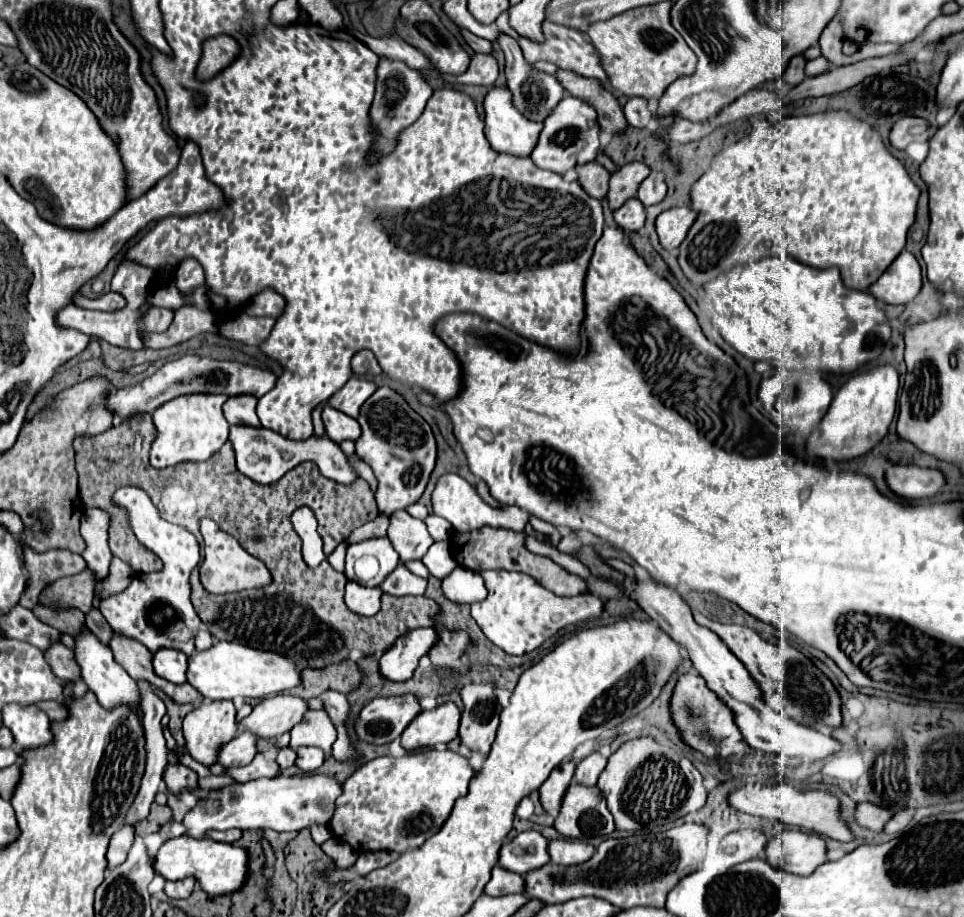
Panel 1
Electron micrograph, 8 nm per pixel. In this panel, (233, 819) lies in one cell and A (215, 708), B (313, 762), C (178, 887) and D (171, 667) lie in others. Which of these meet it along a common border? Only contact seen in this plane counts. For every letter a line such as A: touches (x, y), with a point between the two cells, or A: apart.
A: apart
B: touches (307, 772)
C: apart
D: apart

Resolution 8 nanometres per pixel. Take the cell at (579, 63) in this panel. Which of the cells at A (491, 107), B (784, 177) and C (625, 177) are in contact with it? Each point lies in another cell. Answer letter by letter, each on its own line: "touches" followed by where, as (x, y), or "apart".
A: apart
B: apart
C: apart

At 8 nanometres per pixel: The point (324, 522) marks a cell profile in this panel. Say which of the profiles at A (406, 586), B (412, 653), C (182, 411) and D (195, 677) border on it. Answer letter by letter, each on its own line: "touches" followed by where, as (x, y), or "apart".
A: touches (403, 595)
B: touches (404, 634)
C: touches (180, 462)
D: touches (261, 649)

